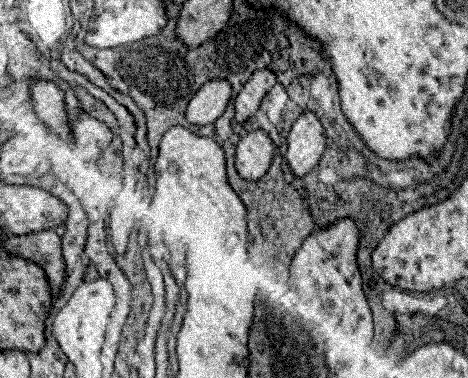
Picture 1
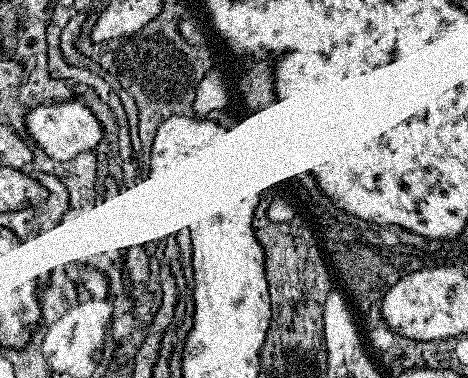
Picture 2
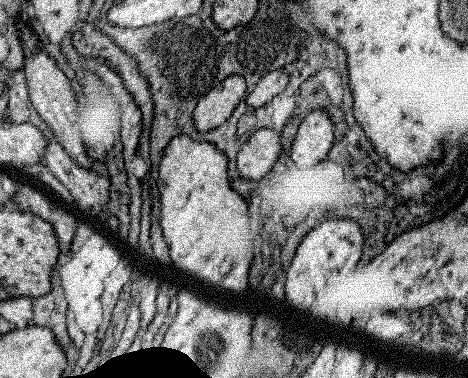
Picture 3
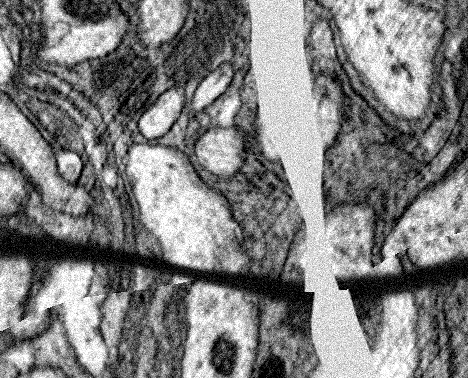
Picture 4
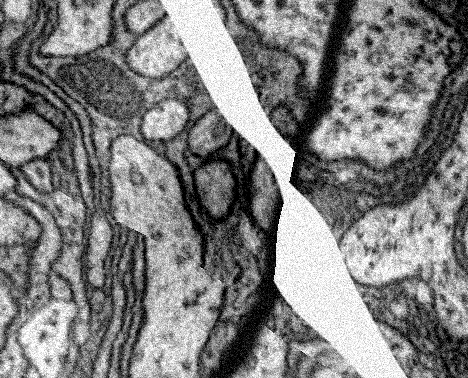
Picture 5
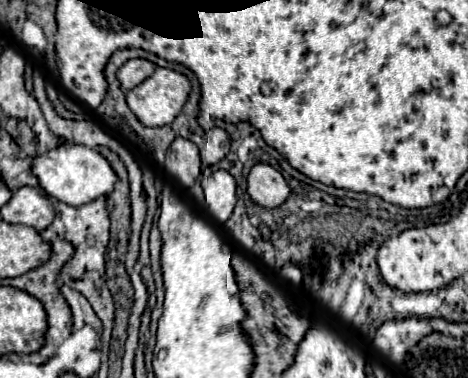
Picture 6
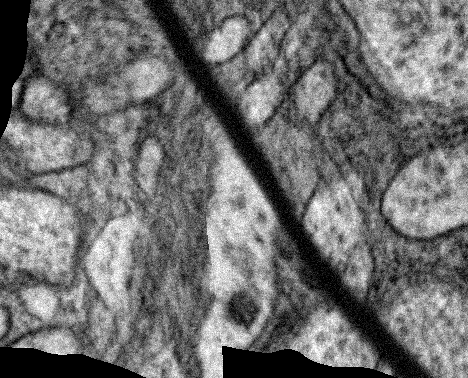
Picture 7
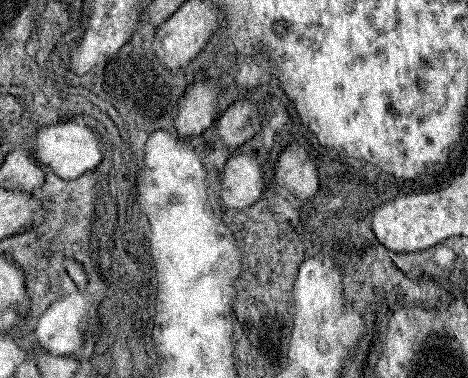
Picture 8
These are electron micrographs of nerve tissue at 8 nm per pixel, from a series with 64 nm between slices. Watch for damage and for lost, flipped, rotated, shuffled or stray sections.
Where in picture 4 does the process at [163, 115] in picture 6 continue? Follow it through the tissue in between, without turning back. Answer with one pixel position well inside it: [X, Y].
[163, 11]

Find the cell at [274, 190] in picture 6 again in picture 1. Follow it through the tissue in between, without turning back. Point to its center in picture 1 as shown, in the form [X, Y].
[306, 142]

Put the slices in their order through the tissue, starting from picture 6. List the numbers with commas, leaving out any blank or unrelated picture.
6, 8, 2, 5, 7, 1, 3, 4

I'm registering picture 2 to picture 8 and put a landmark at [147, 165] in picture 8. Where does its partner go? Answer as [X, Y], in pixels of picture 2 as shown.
[152, 150]

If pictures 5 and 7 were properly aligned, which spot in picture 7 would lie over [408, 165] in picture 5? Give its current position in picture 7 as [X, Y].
[467, 122]

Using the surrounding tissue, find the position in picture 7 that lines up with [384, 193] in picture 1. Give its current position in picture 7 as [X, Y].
[402, 125]

